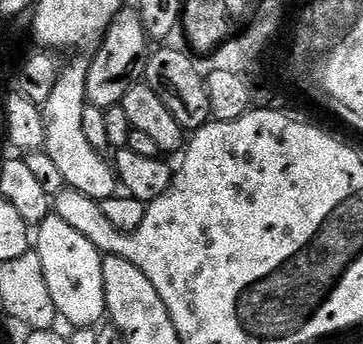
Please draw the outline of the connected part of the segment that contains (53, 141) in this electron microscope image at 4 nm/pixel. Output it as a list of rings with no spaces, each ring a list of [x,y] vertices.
[[[71,65],[68,69],[66,66],[60,72],[53,95],[41,107],[47,139],[45,151],[61,171],[66,188],[81,191],[81,195],[89,195],[89,199],[100,202],[116,196],[121,186],[114,164],[104,154],[97,152],[85,135],[85,107],[88,103],[87,65]]]

